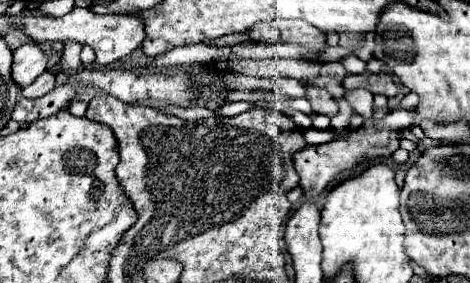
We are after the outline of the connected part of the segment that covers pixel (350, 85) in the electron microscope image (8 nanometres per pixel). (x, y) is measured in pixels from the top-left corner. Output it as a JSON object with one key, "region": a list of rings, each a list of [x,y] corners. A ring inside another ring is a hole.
{"region":[[[363,72],[363,74],[347,74],[343,78],[343,88],[347,90],[355,90],[355,88],[365,88],[373,94],[383,94],[387,98],[395,98],[399,94],[399,86],[395,82],[395,76],[379,72],[379,74],[371,74],[371,72]]]}

